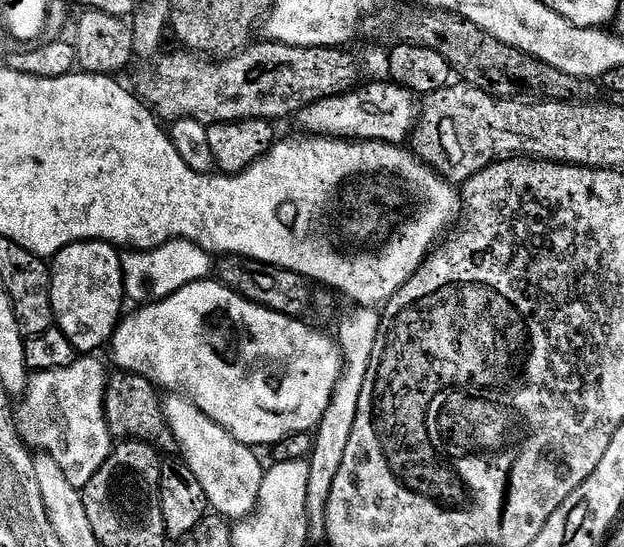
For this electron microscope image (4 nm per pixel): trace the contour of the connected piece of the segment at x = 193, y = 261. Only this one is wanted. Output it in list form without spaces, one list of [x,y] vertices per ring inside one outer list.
[[[171,240],[150,250],[129,250],[122,256],[127,259],[123,265],[123,290],[135,304],[152,303],[171,296],[185,285],[193,281],[206,279],[213,268],[213,258],[210,253],[192,240]]]

